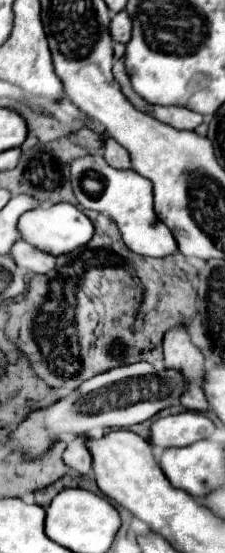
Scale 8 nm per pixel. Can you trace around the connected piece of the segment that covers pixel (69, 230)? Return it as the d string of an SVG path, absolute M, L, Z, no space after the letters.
M59 202L59 204L49 204L49 206L37 206L33 210L27 210L19 218L19 236L23 242L31 244L33 248L51 254L51 256L61 256L67 254L83 244L87 244L93 236L93 224L91 220L73 204L69 202Z

